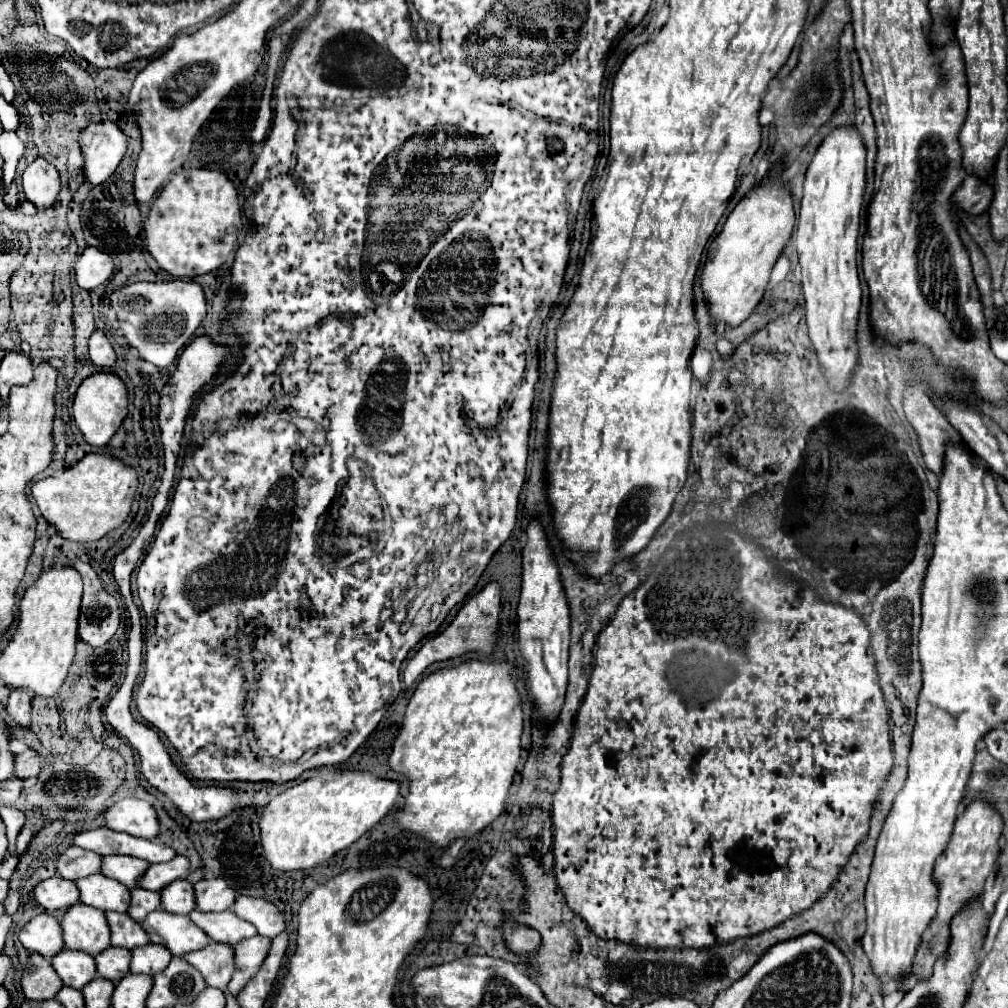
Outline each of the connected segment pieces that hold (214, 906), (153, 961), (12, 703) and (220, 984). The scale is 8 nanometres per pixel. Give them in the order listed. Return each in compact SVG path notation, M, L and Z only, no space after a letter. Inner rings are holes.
M201 879L195 883L197 911L227 911L235 903L237 893L225 883L225 879Z
M147 943L143 947L133 949L131 953L133 953L131 973L145 973L145 975L161 973L173 957L167 947L157 945L157 943Z
M13 689L7 703L7 713L21 727L29 727L31 723L31 693L23 689Z
M209 943L205 949L187 953L185 959L201 971L209 987L217 987L221 991L227 989L227 983L235 971L235 953L231 945Z

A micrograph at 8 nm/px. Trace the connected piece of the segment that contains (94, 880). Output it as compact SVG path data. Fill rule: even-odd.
M101 873L79 879L77 887L81 893L81 903L97 907L101 911L127 913L131 905L131 891L123 883L103 877Z

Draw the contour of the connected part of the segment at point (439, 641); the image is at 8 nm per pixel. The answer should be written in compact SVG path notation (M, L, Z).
M491 581L487 583L479 593L471 595L463 607L457 611L453 621L441 631L431 635L421 649L415 651L415 655L409 659L405 671L403 671L403 681L407 687L415 683L415 679L435 661L443 661L449 657L457 657L467 651L485 651L489 653L495 645L495 633L497 633L497 617L499 617L499 583Z

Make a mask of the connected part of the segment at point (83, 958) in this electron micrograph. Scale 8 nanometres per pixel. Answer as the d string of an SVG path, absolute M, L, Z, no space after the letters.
M63 949L51 959L57 975L69 987L83 989L89 981L97 977L95 959L89 953L75 953L71 949Z

